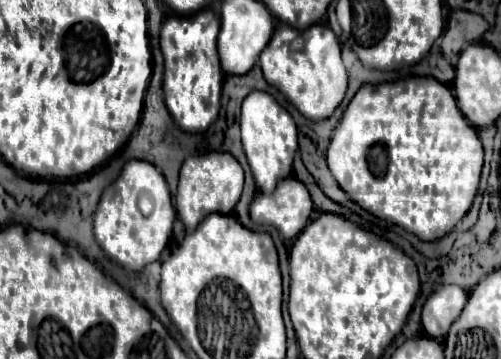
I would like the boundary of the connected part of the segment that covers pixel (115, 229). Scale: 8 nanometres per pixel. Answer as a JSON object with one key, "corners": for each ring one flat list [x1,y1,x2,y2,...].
{"corners":[[129,160,125,164,121,176,115,182,111,182,101,194,101,200,99,200,95,216,93,216,93,234,95,234,95,240,99,242,99,246,105,250,105,254,111,260,119,262,125,268,141,270,145,264,149,264,161,256,161,252,167,246,167,240,171,236,173,220,175,220,175,208,173,208,171,194,169,194,163,174,149,162]]}

